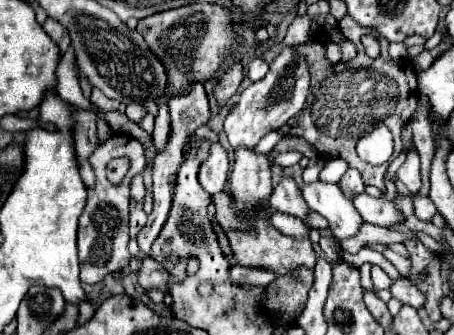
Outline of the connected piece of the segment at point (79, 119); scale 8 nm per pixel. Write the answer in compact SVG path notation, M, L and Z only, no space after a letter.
M78 110L74 112L74 146L80 162L80 176L86 188L92 188L96 182L94 168L90 166L90 156L98 148L98 136L96 136L96 112L92 110Z

